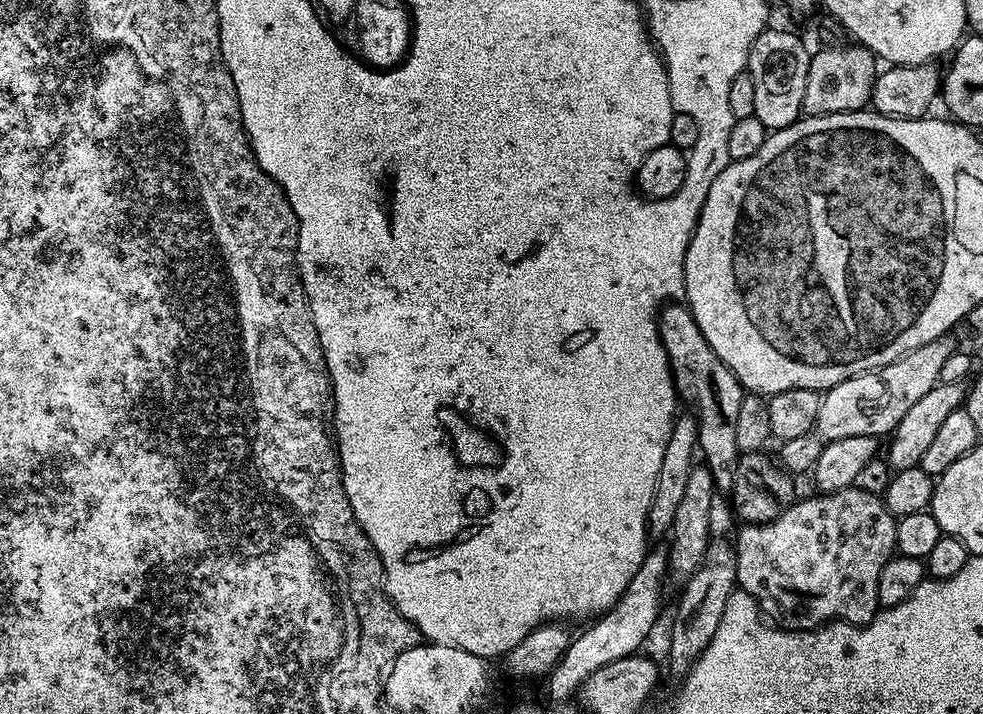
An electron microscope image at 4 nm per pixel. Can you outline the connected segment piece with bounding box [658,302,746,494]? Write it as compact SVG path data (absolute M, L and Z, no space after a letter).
M680 302L665 303L658 313L660 341L668 355L679 399L696 407L698 448L702 456L704 452L703 463L712 472L715 487L728 494L736 477L736 463L742 455L738 446L738 410L742 410L746 389L732 373L732 368L714 354L691 310L683 303L676 303Z

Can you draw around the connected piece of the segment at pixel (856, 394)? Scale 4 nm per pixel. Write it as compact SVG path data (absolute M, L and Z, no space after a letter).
M948 338L931 340L921 348L899 356L894 362L874 368L871 372L860 372L827 389L820 398L815 435L827 442L863 436L883 438L892 434L906 412L940 383L942 362L946 362L954 351L954 344L950 341Z

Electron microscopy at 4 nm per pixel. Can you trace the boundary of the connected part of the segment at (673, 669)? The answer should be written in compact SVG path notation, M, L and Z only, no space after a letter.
M720 538L711 539L699 568L687 579L670 634L670 672L677 678L688 675L694 661L704 652L718 628L726 602L736 588L735 547Z

